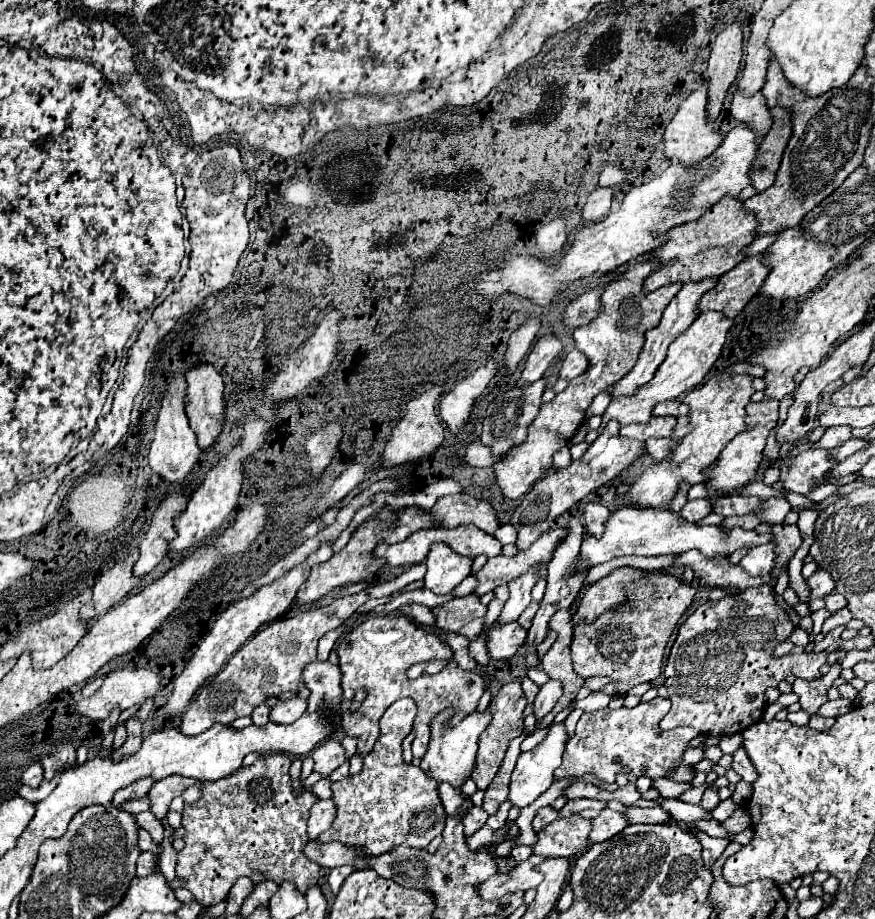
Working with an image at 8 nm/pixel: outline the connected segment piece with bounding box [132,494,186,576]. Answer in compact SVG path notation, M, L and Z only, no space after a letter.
M182 494L166 496L166 500L156 508L152 524L140 542L140 560L132 568L134 576L146 576L162 562L168 552L168 542L176 536L174 516L180 516L184 508L186 498Z

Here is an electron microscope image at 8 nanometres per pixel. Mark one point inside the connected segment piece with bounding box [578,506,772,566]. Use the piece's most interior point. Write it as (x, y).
(648, 532)

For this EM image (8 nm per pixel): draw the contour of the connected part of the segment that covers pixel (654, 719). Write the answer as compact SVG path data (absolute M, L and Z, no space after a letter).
M656 696L650 702L640 702L636 708L620 708L620 710L596 710L590 714L582 714L576 724L576 734L568 740L564 750L562 766L554 772L554 778L566 776L594 776L600 782L614 782L614 776L622 770L622 766L630 766L634 776L650 776L660 778L666 776L668 770L678 768L682 762L682 754L688 748L688 742L696 738L696 730L660 730L658 722L662 714L668 712L670 700Z

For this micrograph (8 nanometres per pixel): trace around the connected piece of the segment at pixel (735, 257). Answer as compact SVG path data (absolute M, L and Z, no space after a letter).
M726 196L712 206L696 222L680 224L668 230L668 240L652 250L652 260L660 260L660 270L654 270L644 280L644 292L652 292L672 282L700 282L704 278L718 278L742 262L742 248L756 238L756 218L742 208L736 196Z

